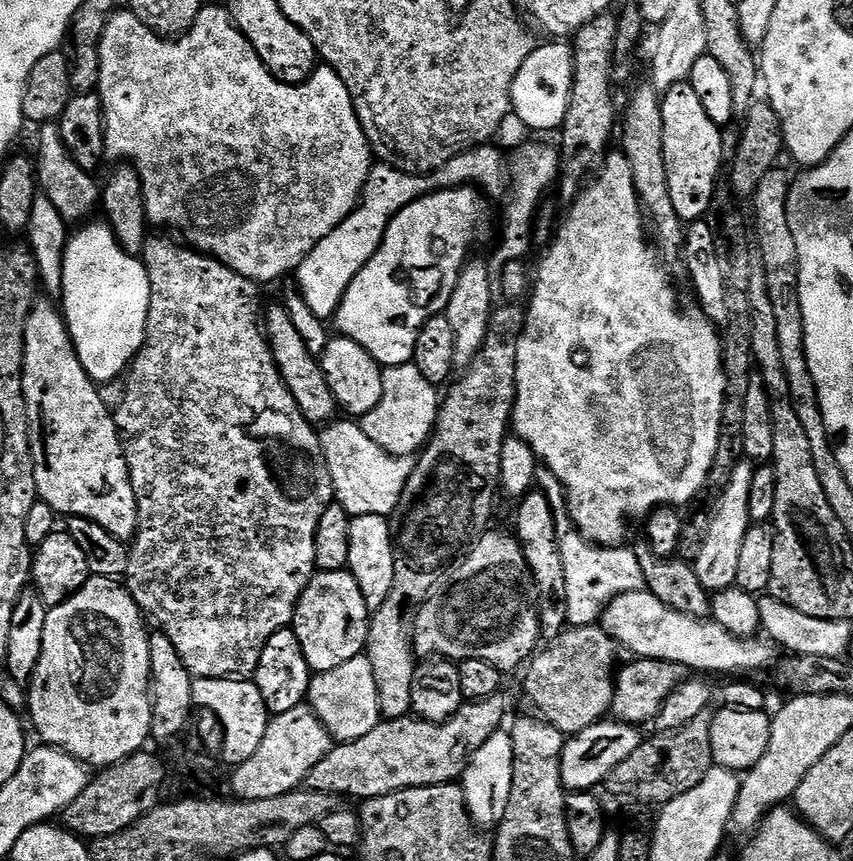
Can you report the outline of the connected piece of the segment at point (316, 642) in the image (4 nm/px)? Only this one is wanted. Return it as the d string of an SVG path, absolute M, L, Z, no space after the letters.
M347 570L343 572L317 571L300 596L290 627L292 633L298 638L298 646L302 646L302 654L306 654L309 668L313 673L317 673L334 670L342 666L342 662L350 662L350 658L361 655L367 649L369 619L366 598L362 598L362 590L358 590L358 582L351 572Z

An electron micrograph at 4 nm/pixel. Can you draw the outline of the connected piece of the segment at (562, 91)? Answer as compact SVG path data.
M568 42L541 43L522 62L518 78L514 78L512 87L512 112L528 128L536 132L548 132L551 128L559 129L566 118L566 110L572 93L574 78L574 58L572 44Z

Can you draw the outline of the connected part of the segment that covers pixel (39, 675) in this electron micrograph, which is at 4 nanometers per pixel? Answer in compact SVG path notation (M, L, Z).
M89 575L86 583L74 595L62 601L56 608L48 609L46 630L42 630L42 654L38 658L38 666L26 688L28 712L32 715L32 724L36 727L37 734L44 739L41 741L45 745L70 753L75 760L79 760L89 769L103 770L141 751L147 745L144 743L149 743L152 735L152 671L150 670L150 642L148 641L150 632L149 629L144 629L144 623L146 623L146 617L128 593L127 587L119 579L111 580L101 576Z

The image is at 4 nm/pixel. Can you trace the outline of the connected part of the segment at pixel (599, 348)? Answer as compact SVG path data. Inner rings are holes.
M609 151L604 167L596 173L569 208L572 209L569 210L564 225L561 228L559 225L554 239L547 245L548 253L545 254L540 269L537 272L535 269L534 272L534 285L524 313L524 329L518 342L516 401L510 428L519 439L527 442L537 461L552 472L555 483L563 486L575 531L597 546L615 548L625 543L628 520L647 518L656 508L687 506L698 494L698 490L702 490L710 474L710 466L714 466L714 454L718 454L718 434L722 430L722 410L726 394L724 349L721 333L716 333L719 332L717 325L706 319L703 312L683 312L680 309L680 300L668 281L668 272L660 265L661 253L650 243L646 217L634 186L634 174L623 151Z

